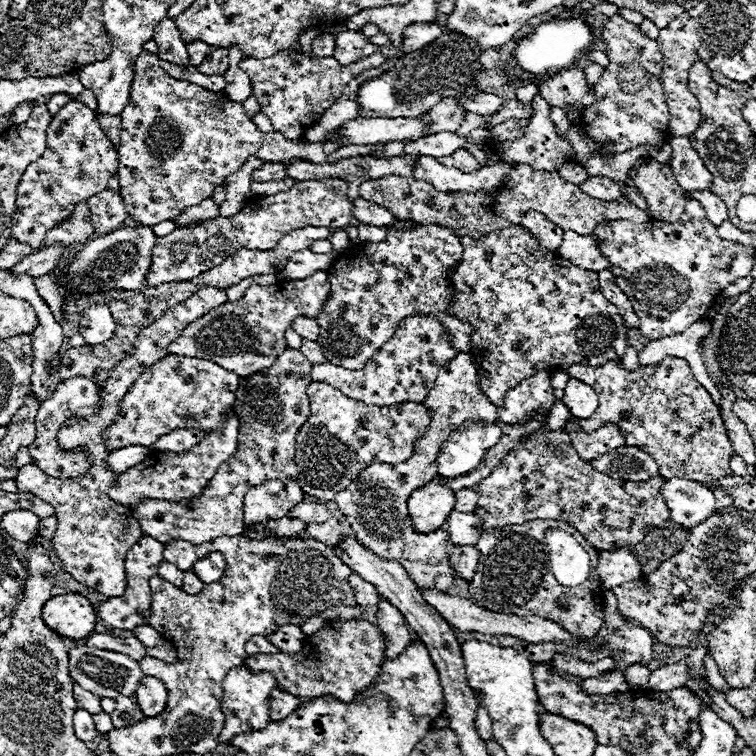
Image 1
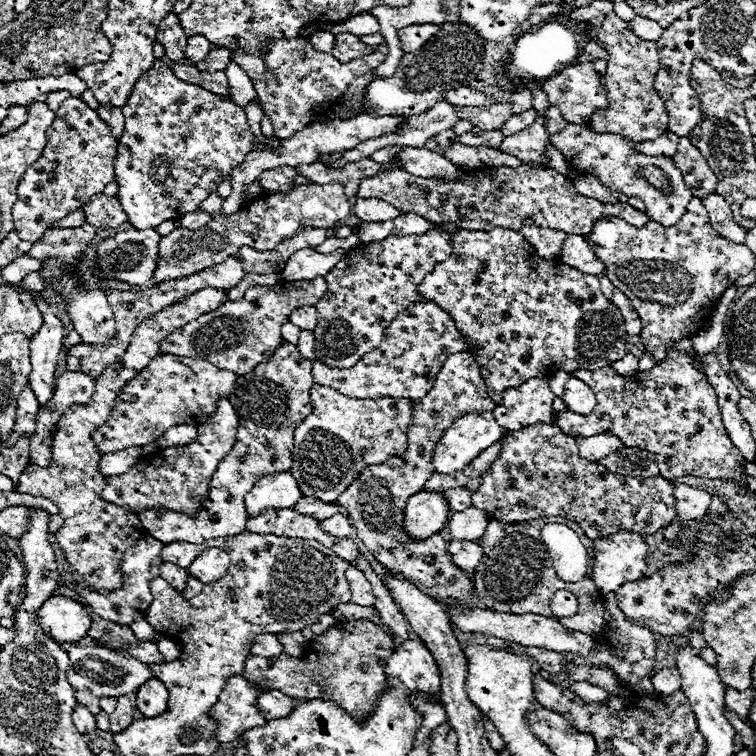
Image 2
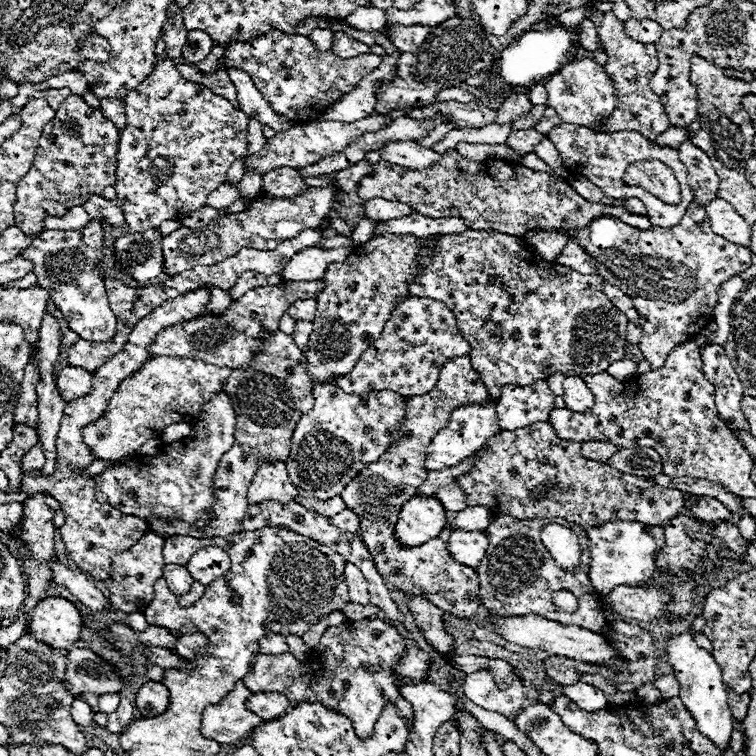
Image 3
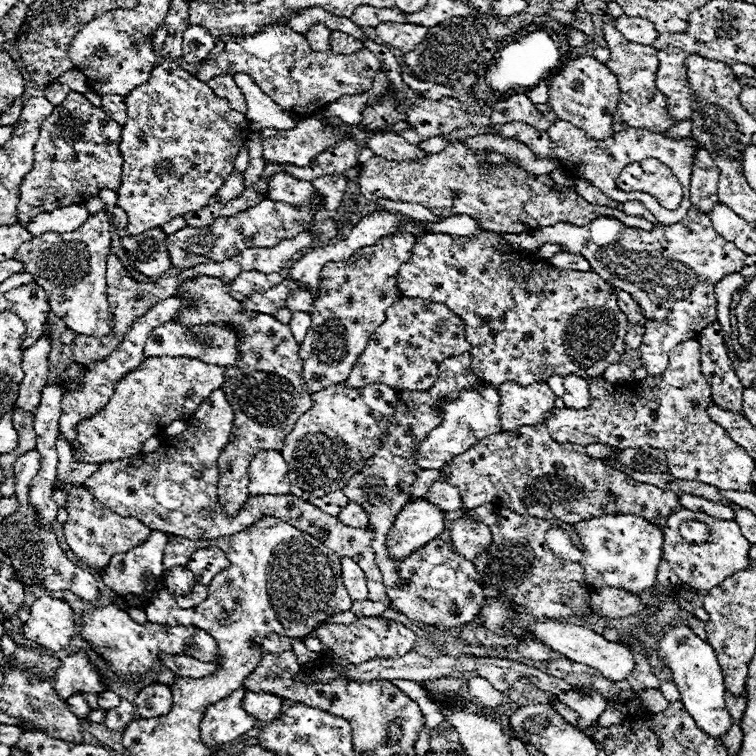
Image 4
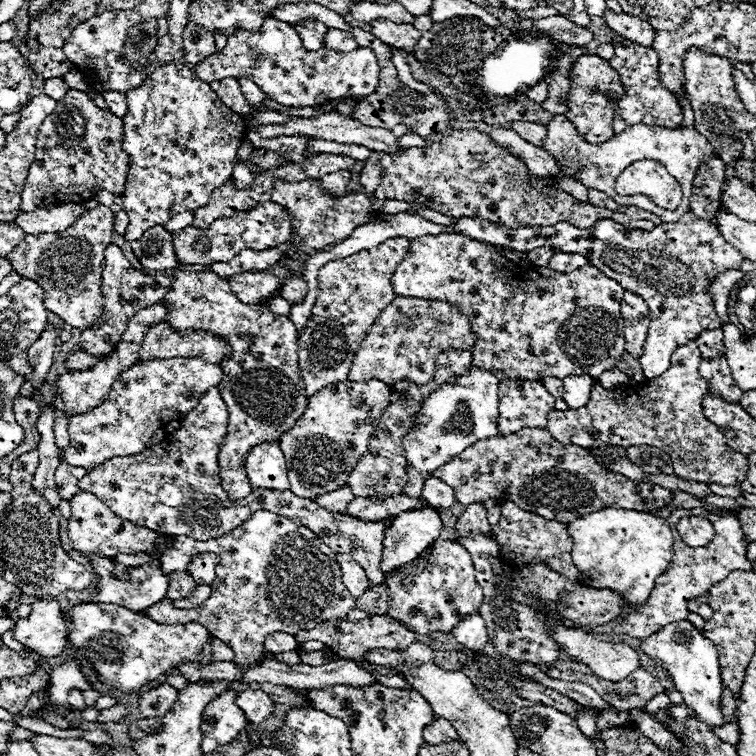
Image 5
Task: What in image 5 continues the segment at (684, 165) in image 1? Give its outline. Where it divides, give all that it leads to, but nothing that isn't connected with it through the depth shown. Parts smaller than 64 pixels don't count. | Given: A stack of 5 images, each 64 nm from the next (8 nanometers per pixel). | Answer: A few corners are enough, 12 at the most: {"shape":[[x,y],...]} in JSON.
{"shape":[[720,158],[698,168],[690,210],[704,220],[720,208],[724,164]]}

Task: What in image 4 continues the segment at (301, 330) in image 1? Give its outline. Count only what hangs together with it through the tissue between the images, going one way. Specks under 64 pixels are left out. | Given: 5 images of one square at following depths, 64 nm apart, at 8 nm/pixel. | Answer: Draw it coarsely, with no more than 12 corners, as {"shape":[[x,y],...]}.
{"shape":[[296,288],[286,306],[312,312],[314,298],[306,288]]}

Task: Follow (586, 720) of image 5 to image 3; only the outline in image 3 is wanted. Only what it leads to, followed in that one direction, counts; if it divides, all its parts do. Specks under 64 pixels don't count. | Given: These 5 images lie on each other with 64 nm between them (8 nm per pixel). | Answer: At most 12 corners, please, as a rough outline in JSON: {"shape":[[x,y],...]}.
{"shape":[[577,682],[562,694],[586,712],[608,704],[604,692]]}

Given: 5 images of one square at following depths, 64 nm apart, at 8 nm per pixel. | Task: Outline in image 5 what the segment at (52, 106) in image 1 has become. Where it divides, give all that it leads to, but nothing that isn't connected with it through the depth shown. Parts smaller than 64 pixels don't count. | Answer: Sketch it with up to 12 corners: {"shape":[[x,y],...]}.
{"shape":[[50,78],[44,84],[44,94],[56,102],[68,90],[66,80]]}

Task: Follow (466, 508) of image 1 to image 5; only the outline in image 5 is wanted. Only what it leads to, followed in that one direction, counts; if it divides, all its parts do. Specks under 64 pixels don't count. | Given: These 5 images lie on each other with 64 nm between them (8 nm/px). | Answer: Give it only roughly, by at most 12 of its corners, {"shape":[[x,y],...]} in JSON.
{"shape":[[428,476],[422,498],[434,508],[450,508],[454,490],[442,480]]}

